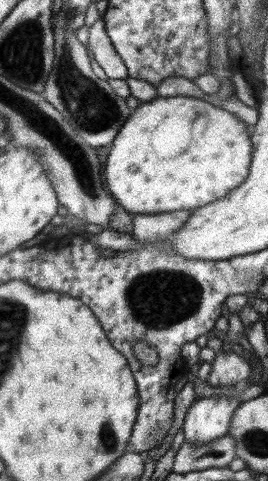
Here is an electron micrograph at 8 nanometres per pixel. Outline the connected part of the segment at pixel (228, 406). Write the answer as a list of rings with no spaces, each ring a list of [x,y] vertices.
[[[216,396],[198,399],[184,421],[184,439],[192,445],[204,445],[229,433],[234,411],[241,404],[235,397]]]

